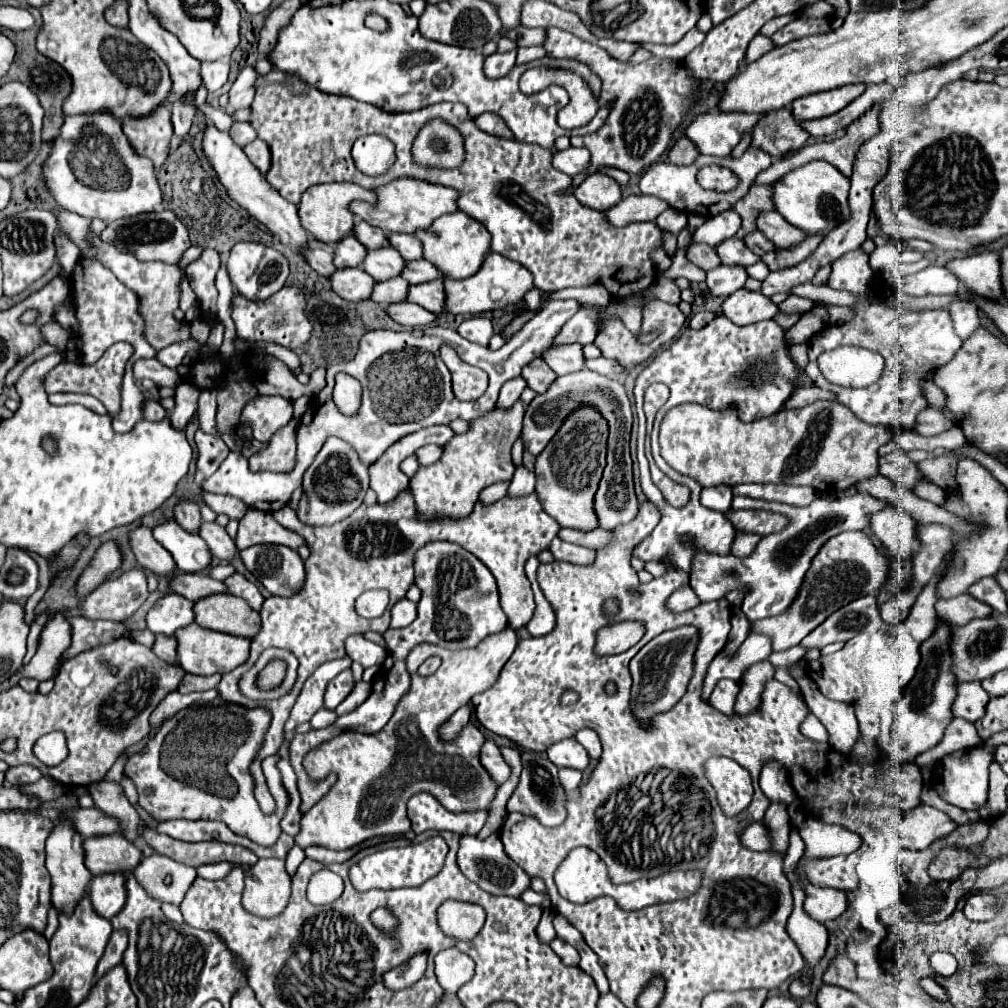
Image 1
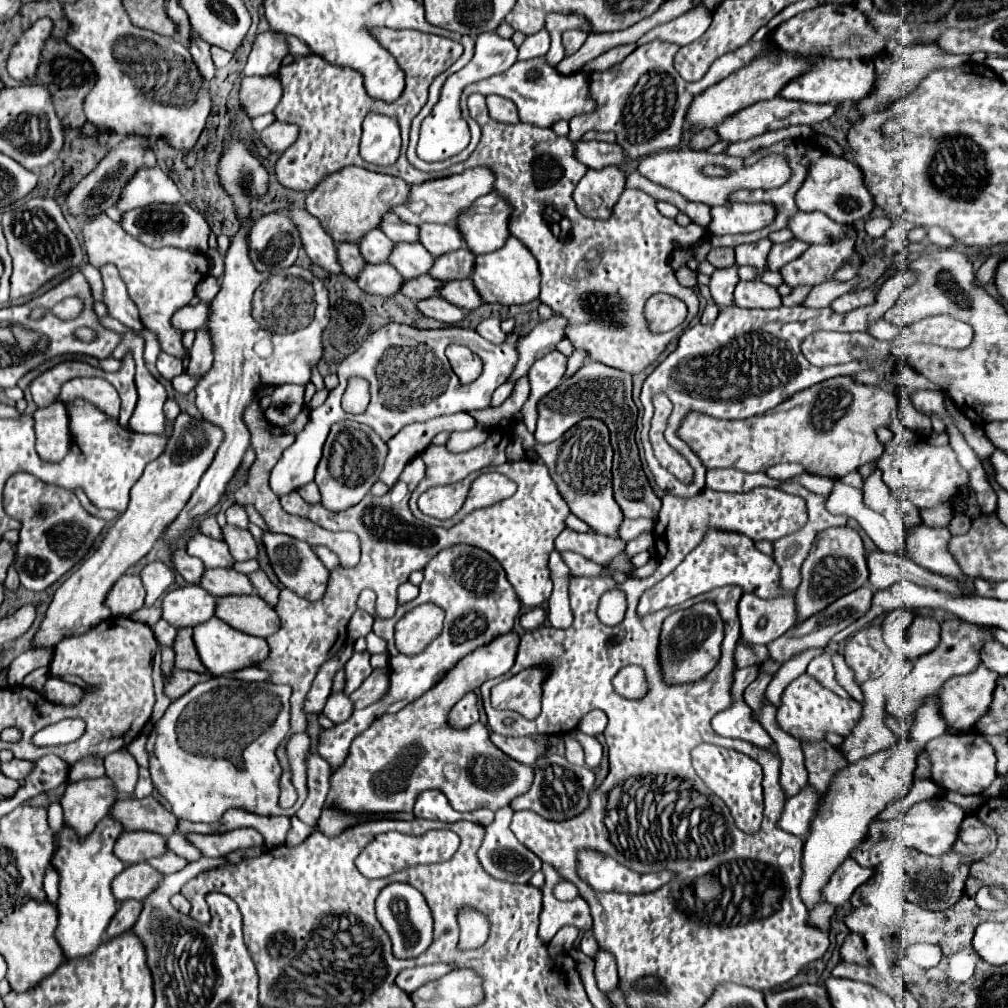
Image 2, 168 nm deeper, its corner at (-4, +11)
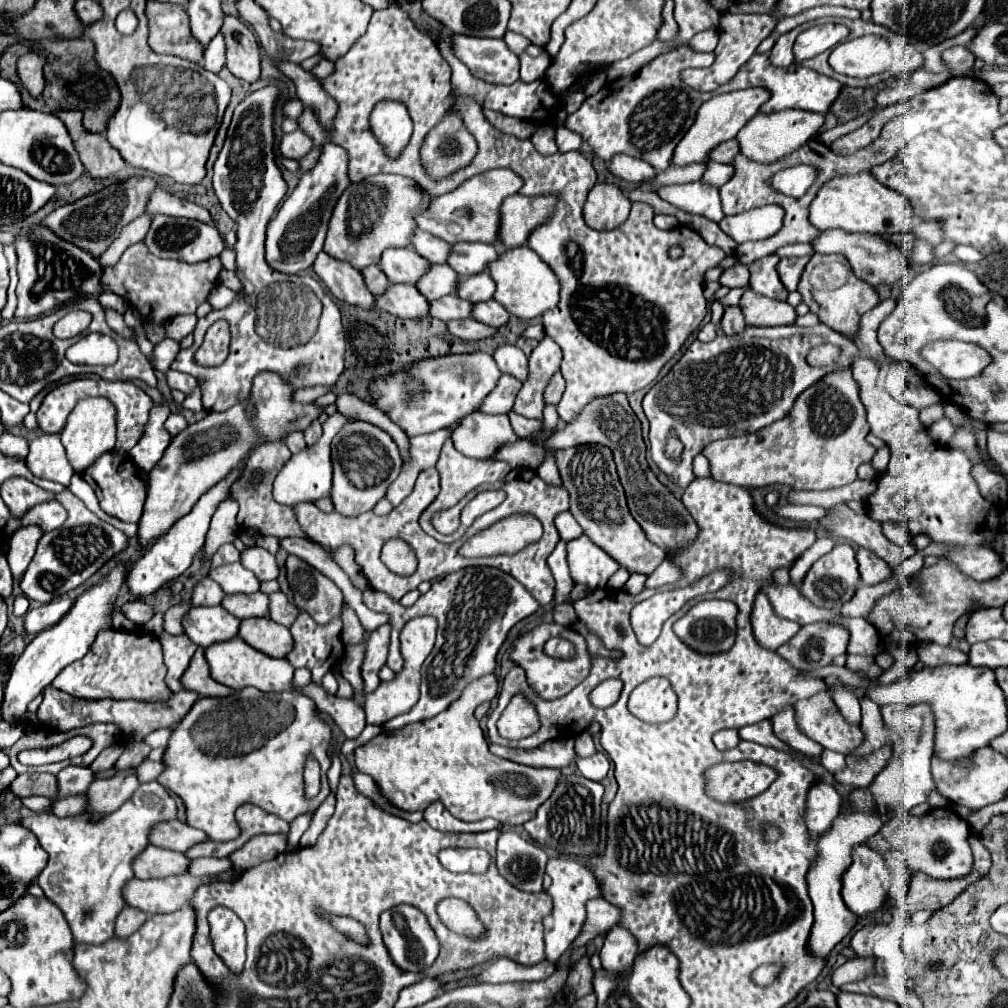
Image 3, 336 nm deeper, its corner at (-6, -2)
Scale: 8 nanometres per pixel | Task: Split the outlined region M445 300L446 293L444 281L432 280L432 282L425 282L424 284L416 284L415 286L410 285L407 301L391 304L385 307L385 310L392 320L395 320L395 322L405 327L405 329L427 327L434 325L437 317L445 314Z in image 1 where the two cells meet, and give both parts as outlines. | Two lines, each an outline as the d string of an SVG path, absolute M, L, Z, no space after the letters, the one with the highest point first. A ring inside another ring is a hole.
M432 280L424 284L410 285L407 301L418 304L438 316L446 312L444 281Z
M403 301L385 307L387 315L405 329L434 325L438 315L411 301Z

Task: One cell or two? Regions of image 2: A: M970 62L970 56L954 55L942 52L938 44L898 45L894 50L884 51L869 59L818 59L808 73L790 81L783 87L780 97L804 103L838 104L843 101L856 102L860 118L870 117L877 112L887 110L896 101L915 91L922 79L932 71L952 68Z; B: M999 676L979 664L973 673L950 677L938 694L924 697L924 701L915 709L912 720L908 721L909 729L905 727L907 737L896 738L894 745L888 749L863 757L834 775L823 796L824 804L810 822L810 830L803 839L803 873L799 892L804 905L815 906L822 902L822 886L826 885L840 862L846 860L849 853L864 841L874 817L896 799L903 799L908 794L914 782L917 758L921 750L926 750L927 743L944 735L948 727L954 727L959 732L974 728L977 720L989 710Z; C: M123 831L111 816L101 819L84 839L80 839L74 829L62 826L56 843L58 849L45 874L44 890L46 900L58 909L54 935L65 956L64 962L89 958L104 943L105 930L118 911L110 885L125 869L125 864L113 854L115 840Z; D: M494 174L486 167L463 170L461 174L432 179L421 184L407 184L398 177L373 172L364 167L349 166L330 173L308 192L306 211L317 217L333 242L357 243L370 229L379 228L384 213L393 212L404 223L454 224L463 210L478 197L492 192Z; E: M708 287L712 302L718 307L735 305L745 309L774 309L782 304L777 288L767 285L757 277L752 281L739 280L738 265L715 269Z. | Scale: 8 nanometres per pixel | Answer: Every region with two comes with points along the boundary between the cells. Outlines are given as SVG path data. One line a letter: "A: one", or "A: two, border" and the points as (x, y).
A: two, border (872, 59), (874, 81), (868, 93), (856, 102)
B: two, border (938, 694), (939, 710), (948, 726)
C: two, border (51, 865), (58, 873), (59, 878), (59, 896), (56, 904)
D: two, border (410, 186), (405, 200), (394, 205), (390, 211)
E: two, border (739, 280), (732, 292), (734, 304)

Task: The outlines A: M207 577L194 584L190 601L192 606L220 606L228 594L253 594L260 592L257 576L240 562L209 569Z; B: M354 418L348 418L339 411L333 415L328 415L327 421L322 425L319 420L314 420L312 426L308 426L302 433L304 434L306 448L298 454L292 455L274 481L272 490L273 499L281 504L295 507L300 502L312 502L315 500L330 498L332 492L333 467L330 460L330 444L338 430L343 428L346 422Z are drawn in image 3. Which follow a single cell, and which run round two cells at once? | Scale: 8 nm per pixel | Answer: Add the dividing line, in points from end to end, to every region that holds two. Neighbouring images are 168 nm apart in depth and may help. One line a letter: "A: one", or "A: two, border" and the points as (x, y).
A: two, border (207, 577), (210, 576), (225, 595)
B: two, border (322, 425), (322, 434), (318, 440), (306, 447)

